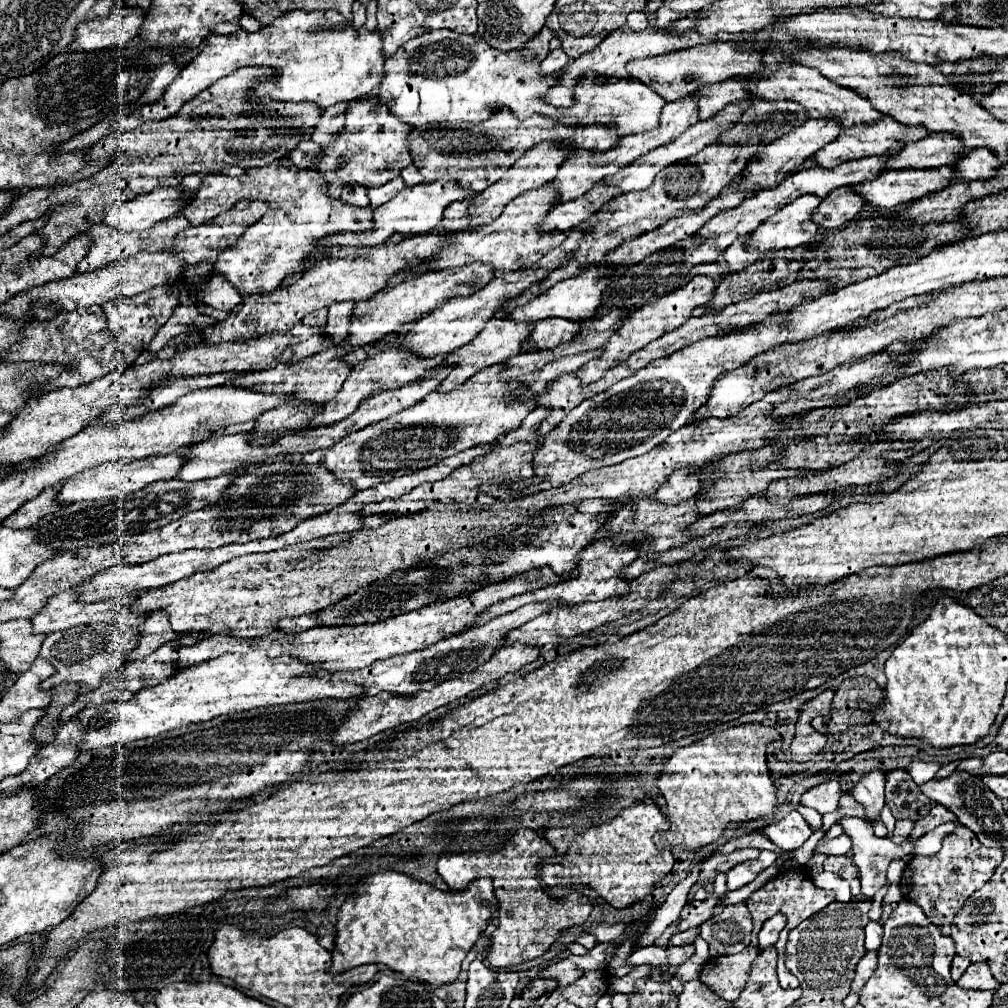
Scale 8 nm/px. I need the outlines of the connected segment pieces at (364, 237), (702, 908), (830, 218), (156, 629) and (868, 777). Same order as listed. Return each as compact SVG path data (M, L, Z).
M444 177L438 179L434 183L426 183L426 185L414 185L414 187L404 187L394 199L390 199L388 203L374 207L374 229L370 231L362 231L362 233L336 233L336 235L328 235L322 237L316 245L366 245L366 247L374 247L374 245L382 245L388 237L392 237L394 233L404 233L404 235L418 235L418 233L428 233L432 229L436 229L442 221L442 213L444 209L458 199L468 199L470 195L474 195L474 191L468 189L460 189L456 185L458 179L454 177Z
M710 895L710 897L704 899L704 901L692 901L690 905L686 905L684 911L680 913L682 923L678 925L676 931L686 931L686 929L692 929L692 927L702 925L702 923L714 913L718 901L720 901L720 897Z
M840 187L828 193L828 197L820 201L812 217L820 227L834 229L852 221L862 209L862 205L864 205L864 199L860 195L852 193L848 187Z
M164 611L148 613L146 615L146 621L138 627L138 633L140 633L140 629L144 629L148 633L168 633L168 631L172 631L170 629L170 621L168 621L168 615Z
M872 769L864 773L854 785L852 795L858 803L866 807L866 817L870 821L876 821L884 807L884 771Z

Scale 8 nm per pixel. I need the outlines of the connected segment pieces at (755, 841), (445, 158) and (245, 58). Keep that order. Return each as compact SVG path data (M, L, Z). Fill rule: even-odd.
M750 831L750 833L738 833L734 839L730 839L728 843L724 845L718 845L716 851L724 851L724 853L732 853L736 849L742 849L742 847L756 847L756 849L770 849L770 851L776 851L778 857L784 855L786 851L780 851L772 841L768 841L762 833L758 831Z
M498 109L492 113L486 121L480 121L472 127L464 129L412 129L408 133L408 145L412 153L412 161L418 169L428 167L510 167L516 163L516 159L522 157L524 151L528 151L534 143L540 143L544 139L558 139L566 145L574 145L574 149L600 149L606 151L614 143L618 143L620 135L612 125L562 125L556 121L550 121L548 115L534 115L524 121L512 117L508 109Z
M296 9L256 33L248 33L244 29L238 29L232 35L210 33L206 39L208 45L184 69L180 69L176 79L168 85L168 89L156 103L142 105L132 115L112 115L105 118L92 126L92 129L74 135L72 141L64 141L62 145L56 145L56 149L58 153L88 149L110 134L114 123L114 132L125 133L146 121L168 119L176 115L186 101L194 99L200 91L208 89L212 83L222 79L224 73L228 75L244 65L270 67L274 71L270 79L256 83L248 91L250 111L246 113L246 117L262 111L264 97L270 97L274 101L290 101L290 103L312 101L320 109L332 107L340 101L354 101L370 93L382 81L382 75L384 75L382 41L378 31L372 33L372 31L366 31L364 27L360 29L340 27L340 23L344 23L344 19L334 9L312 11L312 13ZM316 25L332 25L332 29L316 29Z

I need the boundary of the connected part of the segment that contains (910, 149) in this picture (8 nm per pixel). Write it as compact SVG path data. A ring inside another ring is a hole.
M932 133L930 137L918 141L916 145L906 145L902 151L894 153L886 167L888 169L928 169L954 165L956 157L964 153L964 145L950 133Z

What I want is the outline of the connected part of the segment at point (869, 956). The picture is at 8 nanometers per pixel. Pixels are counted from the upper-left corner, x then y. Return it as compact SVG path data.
M866 951L866 955L860 959L860 963L856 967L856 977L852 981L852 993L858 993L866 985L866 981L874 973L876 965L878 965L878 951Z

